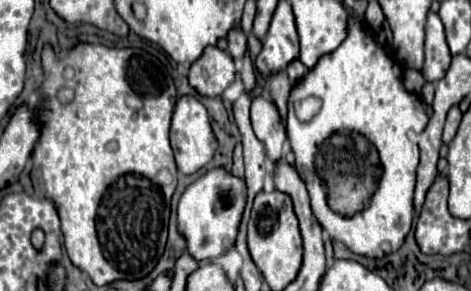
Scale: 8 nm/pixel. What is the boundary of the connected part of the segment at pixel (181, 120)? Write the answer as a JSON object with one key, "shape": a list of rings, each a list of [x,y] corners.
{"shape":[[[181,97],[175,105],[175,113],[171,121],[171,147],[175,153],[177,169],[183,175],[195,175],[201,167],[205,167],[213,159],[217,151],[217,139],[211,129],[209,113],[195,97]]]}

